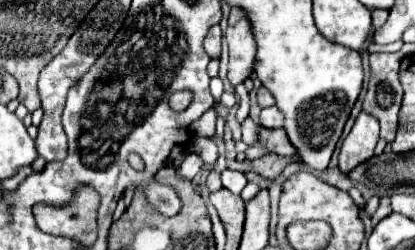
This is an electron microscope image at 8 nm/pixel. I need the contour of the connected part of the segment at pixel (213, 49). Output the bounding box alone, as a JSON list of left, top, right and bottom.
[204,26,220,58]

